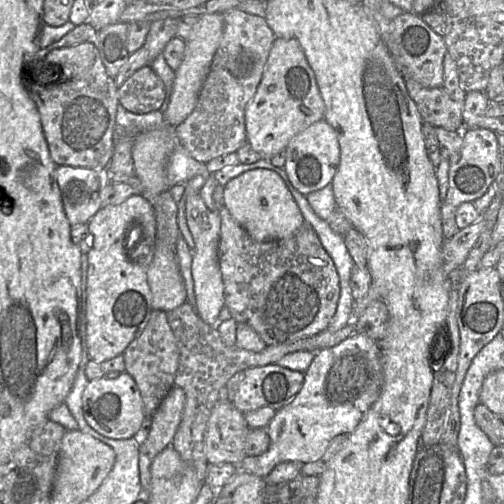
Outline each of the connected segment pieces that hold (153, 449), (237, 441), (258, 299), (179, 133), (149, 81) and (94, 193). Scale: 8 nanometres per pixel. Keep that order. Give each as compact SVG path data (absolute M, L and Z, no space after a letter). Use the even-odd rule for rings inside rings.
M174 385L150 416L152 423L148 437L139 448L139 475L143 498L151 485L151 463L158 453L171 445L181 422L184 406L184 390Z
M218 400L204 434L205 454L209 464L239 465L247 456L246 438L250 430L241 411L229 400Z
M224 205L219 207L219 217L220 232L218 242L218 264L223 283L224 306L230 312L231 318L237 323L245 323L249 325L266 345L288 343L297 339L314 336L325 331L337 310L340 298L340 279L332 258L323 248L319 237L311 225L304 222L293 235L287 238L258 242L248 235L246 230L232 217Z
M238 8L223 12L223 16L222 37L199 92L196 106L181 124L173 128L177 142L187 150L192 158L202 163L207 163L224 154L236 152L247 143L244 122L245 108L255 94L270 48L276 37L263 17L250 15Z
M150 65L136 70L117 88L118 103L134 114L158 111L165 97L165 86Z
M57 166L56 179L70 226L88 223L101 208L103 190L109 179L108 170Z

